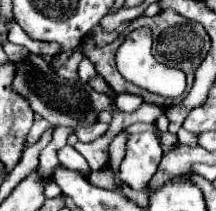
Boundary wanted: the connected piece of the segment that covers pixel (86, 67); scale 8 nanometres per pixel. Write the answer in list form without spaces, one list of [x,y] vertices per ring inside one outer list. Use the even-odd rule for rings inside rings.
[[[84,57],[79,64],[78,74],[79,74],[80,81],[82,81],[82,83],[87,83],[90,77],[93,77],[98,73],[93,63],[87,57]]]

